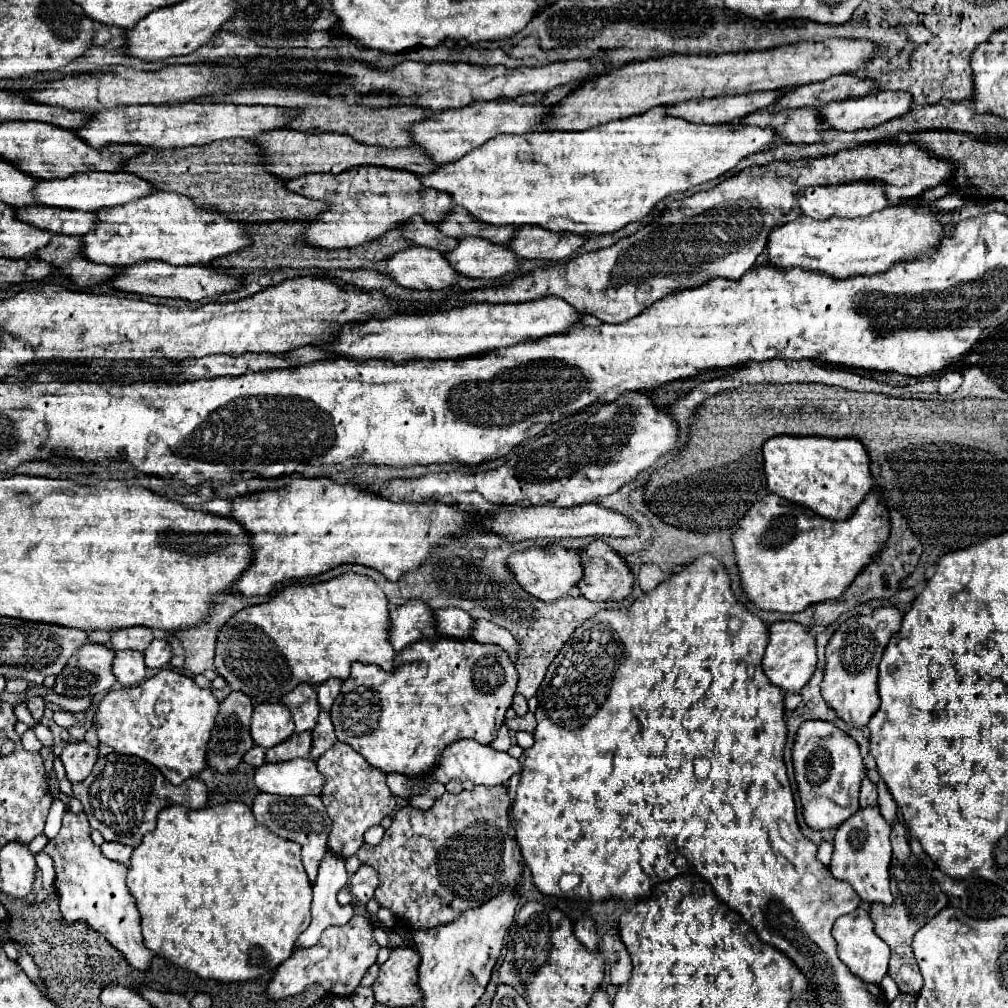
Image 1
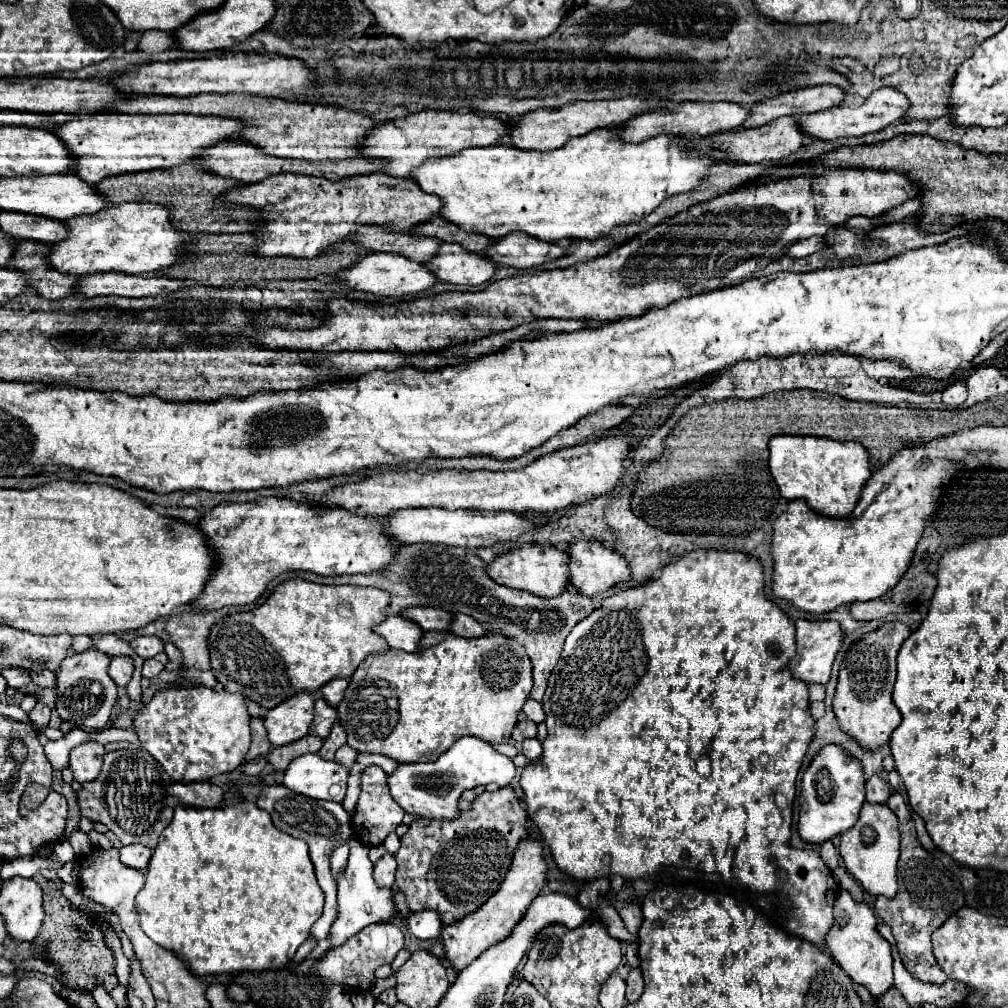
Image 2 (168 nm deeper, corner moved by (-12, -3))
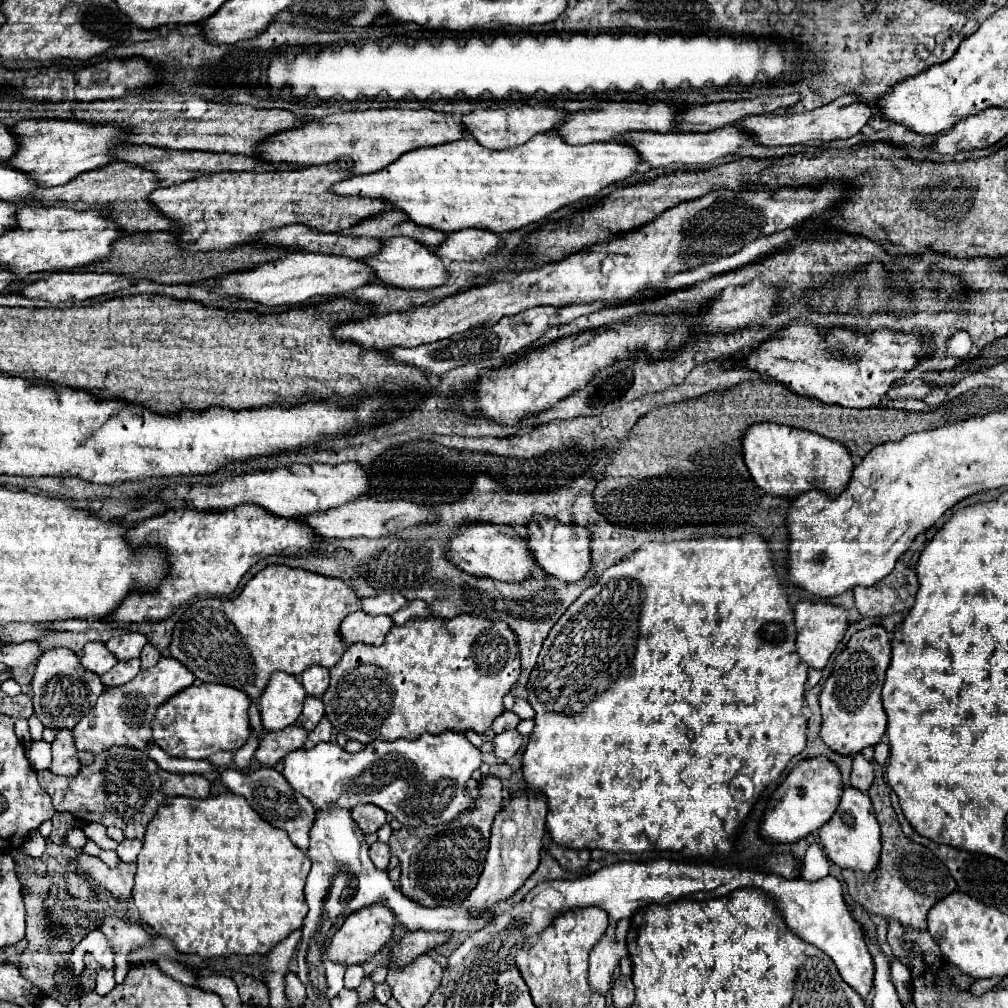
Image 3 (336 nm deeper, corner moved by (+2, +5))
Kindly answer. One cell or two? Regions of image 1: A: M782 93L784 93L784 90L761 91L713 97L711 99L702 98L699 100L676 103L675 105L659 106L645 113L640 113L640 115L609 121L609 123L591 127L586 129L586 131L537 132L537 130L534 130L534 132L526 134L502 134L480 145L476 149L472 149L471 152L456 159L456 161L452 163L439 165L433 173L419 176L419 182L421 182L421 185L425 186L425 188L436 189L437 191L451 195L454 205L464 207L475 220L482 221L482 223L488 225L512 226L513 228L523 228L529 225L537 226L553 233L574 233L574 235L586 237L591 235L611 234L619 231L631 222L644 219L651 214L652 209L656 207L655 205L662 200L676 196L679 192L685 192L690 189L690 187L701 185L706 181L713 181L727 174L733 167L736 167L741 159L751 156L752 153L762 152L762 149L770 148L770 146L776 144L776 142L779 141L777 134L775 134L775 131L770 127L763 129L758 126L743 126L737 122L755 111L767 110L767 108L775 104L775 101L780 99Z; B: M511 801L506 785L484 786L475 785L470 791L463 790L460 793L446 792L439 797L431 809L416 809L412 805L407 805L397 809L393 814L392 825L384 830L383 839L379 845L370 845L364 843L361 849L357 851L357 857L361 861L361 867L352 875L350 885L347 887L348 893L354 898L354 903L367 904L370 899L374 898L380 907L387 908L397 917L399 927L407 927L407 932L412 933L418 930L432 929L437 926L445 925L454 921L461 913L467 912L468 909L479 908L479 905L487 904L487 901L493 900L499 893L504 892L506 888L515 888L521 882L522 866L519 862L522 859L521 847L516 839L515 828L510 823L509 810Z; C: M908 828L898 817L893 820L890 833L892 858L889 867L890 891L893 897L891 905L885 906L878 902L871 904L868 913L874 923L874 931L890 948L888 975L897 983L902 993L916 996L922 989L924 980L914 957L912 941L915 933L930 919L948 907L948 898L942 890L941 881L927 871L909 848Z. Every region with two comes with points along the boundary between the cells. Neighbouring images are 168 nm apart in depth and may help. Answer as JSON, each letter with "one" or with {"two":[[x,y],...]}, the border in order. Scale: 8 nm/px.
{"A":{"two":[[666,106],[665,113],[668,116],[685,118],[691,122],[702,124],[736,123]]},"B":{"two":[[361,864],[370,864],[377,874],[378,883],[374,889],[373,897]]},"C":"one"}

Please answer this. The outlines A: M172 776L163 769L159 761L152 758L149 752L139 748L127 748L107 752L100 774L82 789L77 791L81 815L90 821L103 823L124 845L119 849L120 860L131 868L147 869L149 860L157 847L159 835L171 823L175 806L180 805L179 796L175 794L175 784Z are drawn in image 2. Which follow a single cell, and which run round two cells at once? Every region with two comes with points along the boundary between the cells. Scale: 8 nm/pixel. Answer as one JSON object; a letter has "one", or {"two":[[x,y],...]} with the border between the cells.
{"A":{"two":[[124,845],[140,843],[153,849]]}}

